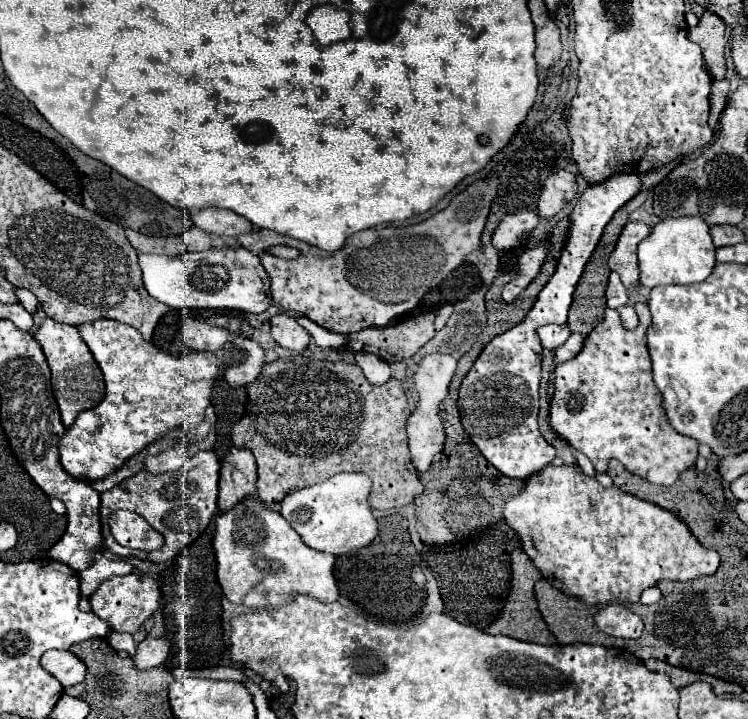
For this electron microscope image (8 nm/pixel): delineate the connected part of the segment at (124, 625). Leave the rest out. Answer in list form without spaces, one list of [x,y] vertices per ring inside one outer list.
[[[133,572],[133,574],[127,574],[127,576],[115,576],[115,578],[109,578],[109,580],[99,584],[95,594],[91,594],[89,604],[91,604],[91,610],[99,618],[107,620],[113,630],[135,634],[135,630],[157,610],[159,588],[157,588],[157,582],[151,576],[145,576],[145,574]]]

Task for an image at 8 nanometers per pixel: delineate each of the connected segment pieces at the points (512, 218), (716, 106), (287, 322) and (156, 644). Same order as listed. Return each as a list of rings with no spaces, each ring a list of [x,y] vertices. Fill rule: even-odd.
[[[531,210],[509,214],[495,228],[493,238],[491,238],[491,244],[497,250],[519,248],[527,240],[529,232],[537,226],[537,222],[539,222],[539,216],[535,212],[531,212]]]
[[[719,80],[719,82],[713,82],[711,86],[711,94],[709,94],[709,102],[711,102],[711,120],[709,120],[709,126],[715,130],[717,124],[719,124],[719,116],[725,108],[725,96],[729,92],[729,80]]]
[[[275,314],[271,320],[271,334],[273,334],[273,340],[277,344],[281,344],[283,348],[289,348],[289,350],[295,350],[295,352],[301,352],[307,348],[311,336],[307,334],[307,330],[289,314]]]
[[[145,638],[141,644],[137,644],[135,654],[131,656],[137,670],[147,670],[161,666],[169,654],[169,640],[165,638]]]

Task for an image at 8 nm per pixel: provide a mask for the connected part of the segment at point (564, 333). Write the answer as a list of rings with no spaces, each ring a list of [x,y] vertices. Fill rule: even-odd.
[[[563,324],[563,326],[541,326],[539,328],[541,344],[543,344],[543,348],[549,348],[549,350],[557,350],[569,336],[571,336],[571,332],[567,330],[567,324]]]

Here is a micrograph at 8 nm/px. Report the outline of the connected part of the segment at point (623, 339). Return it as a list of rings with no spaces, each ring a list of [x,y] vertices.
[[[637,302],[639,326],[625,330],[617,310],[605,310],[603,322],[585,338],[583,350],[555,370],[551,428],[575,450],[583,452],[597,472],[607,472],[609,460],[619,460],[629,472],[651,484],[671,486],[683,470],[695,464],[699,442],[679,434],[663,412],[663,398],[651,374],[647,350],[649,308]]]

